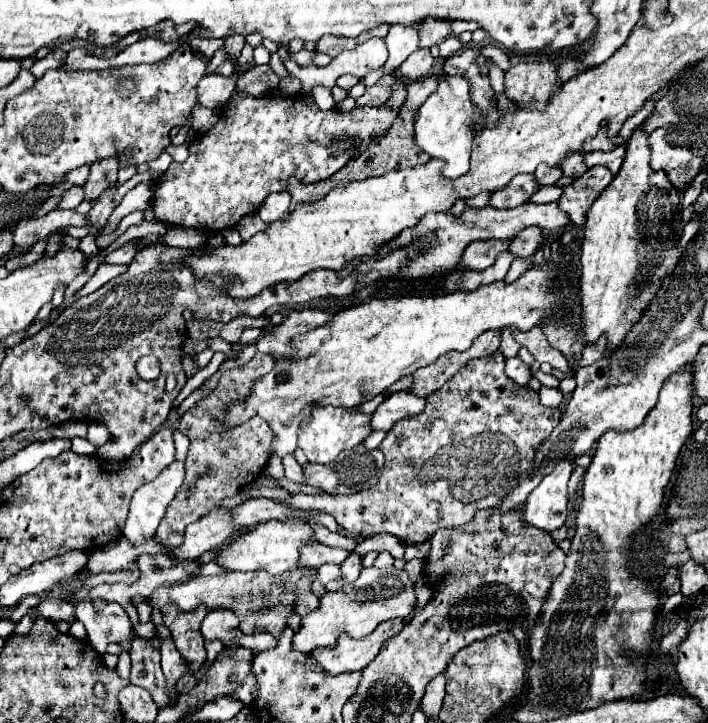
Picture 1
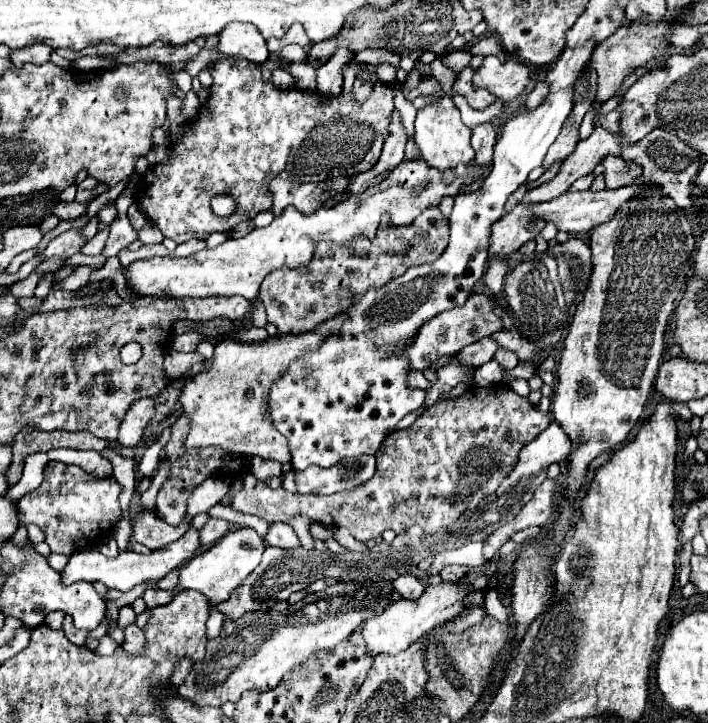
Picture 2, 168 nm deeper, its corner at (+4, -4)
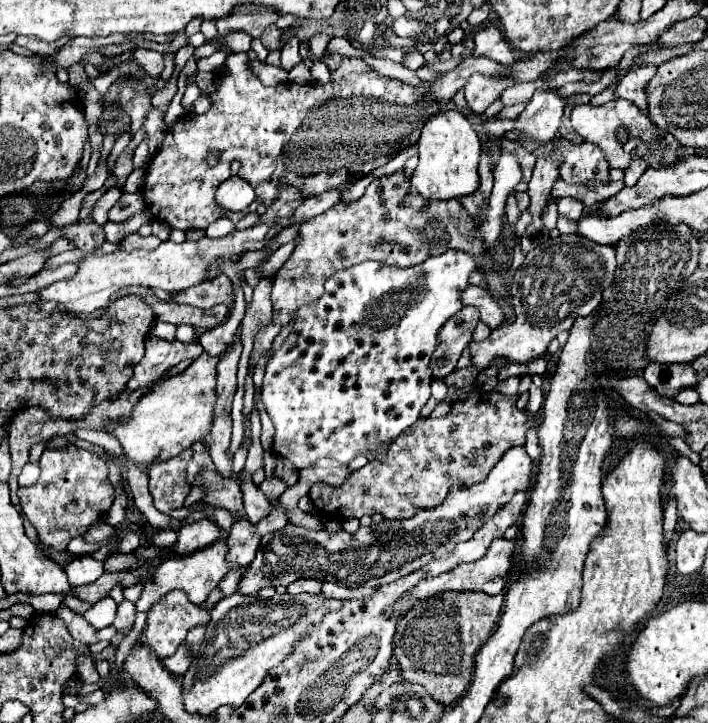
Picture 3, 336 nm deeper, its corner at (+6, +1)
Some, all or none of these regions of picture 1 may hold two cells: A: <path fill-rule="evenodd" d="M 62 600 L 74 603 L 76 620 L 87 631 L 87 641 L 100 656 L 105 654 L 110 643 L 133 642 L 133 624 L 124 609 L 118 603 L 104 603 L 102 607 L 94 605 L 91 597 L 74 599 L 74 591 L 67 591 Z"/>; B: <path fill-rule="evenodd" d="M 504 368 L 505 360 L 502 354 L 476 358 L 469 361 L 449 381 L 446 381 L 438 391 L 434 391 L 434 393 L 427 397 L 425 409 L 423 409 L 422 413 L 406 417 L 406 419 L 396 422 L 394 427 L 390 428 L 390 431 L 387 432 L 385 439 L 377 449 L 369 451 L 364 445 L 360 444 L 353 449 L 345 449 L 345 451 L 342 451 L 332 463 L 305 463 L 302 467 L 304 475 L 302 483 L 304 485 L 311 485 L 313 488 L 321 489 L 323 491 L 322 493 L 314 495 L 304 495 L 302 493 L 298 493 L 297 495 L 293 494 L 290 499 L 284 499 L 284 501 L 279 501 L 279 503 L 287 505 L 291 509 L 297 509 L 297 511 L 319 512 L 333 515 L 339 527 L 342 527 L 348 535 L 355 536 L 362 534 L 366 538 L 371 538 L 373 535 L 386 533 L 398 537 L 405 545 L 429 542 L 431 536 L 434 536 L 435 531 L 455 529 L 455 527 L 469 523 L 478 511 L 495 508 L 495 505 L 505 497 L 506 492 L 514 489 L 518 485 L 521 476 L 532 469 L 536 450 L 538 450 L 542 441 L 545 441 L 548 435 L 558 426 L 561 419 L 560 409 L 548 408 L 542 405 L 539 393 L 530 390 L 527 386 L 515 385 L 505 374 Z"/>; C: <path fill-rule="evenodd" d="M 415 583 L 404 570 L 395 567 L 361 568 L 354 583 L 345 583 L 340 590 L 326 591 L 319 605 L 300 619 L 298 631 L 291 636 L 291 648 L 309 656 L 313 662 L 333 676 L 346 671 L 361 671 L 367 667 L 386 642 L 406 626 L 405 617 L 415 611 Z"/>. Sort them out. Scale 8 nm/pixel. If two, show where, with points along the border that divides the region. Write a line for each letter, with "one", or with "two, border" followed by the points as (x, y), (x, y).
A: one
B: two, border (377, 449), (383, 455), (384, 462), (376, 481), (371, 486), (349, 494), (323, 492)
C: two, border (403, 618), (383, 621), (361, 636), (343, 634), (332, 647), (317, 647), (308, 655)

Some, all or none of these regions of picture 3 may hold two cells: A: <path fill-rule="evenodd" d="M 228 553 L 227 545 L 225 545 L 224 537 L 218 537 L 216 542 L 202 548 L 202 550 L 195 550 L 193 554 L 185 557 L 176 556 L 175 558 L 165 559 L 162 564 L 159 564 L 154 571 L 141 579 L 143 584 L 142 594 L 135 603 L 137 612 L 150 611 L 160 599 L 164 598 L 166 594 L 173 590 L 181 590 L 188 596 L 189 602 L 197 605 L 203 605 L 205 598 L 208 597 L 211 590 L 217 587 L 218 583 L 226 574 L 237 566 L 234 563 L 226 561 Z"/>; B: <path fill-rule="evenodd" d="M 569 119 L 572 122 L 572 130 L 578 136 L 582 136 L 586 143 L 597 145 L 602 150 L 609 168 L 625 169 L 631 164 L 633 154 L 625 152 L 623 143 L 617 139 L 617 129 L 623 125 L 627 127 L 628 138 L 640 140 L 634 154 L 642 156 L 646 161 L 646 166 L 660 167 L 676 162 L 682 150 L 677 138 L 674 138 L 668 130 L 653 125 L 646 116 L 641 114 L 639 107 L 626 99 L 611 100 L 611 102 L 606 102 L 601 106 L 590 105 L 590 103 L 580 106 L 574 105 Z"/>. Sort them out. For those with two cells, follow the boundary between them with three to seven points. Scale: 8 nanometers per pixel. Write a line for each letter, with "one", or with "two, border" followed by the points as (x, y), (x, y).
A: one
B: one

